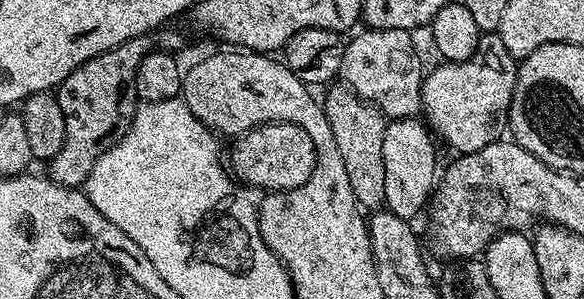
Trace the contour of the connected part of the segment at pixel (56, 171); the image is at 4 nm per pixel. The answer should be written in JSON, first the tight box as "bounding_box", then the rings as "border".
{"bounding_box":[48,33,156,187],"border":[[[153,33],[142,34],[128,40],[92,60],[88,60],[76,72],[72,72],[57,87],[56,97],[66,117],[64,148],[49,159],[48,176],[61,186],[81,187],[87,180],[96,162],[118,143],[134,122],[140,99],[136,92],[138,65],[146,56],[154,53],[156,43]]]}

